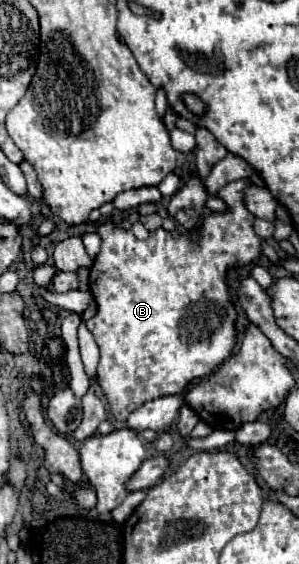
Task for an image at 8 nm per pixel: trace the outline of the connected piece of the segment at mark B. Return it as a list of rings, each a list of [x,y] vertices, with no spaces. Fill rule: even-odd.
[[[238,179],[218,191],[218,197],[226,201],[230,209],[226,213],[212,213],[202,221],[202,227],[198,229],[198,243],[192,241],[192,235],[180,235],[174,239],[162,227],[152,231],[146,241],[136,239],[132,231],[122,229],[114,221],[102,223],[96,229],[102,245],[90,267],[90,293],[98,303],[100,287],[100,311],[96,311],[86,325],[96,343],[100,343],[98,381],[112,407],[114,419],[126,421],[128,415],[146,401],[164,395],[180,395],[196,381],[212,375],[216,367],[230,357],[236,343],[234,321],[238,311],[224,281],[226,269],[250,265],[262,253],[262,239],[252,229],[256,217],[244,205],[244,189],[250,185],[250,179]]]

